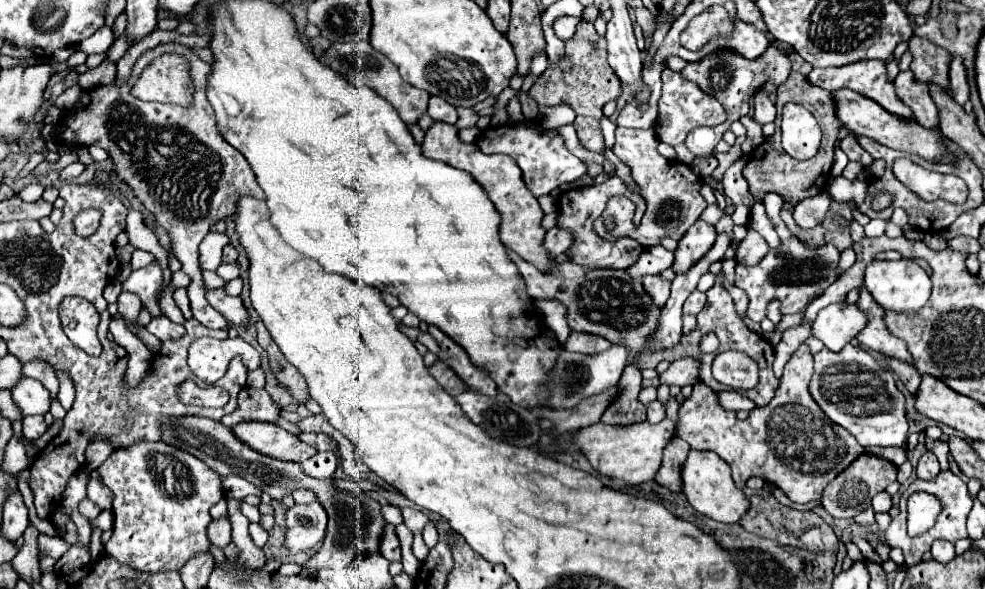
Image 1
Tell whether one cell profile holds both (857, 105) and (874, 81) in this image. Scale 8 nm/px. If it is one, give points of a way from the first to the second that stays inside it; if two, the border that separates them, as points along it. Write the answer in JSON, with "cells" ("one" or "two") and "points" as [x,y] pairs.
{"cells":"two","points":[[833,91],[846,88],[867,96],[871,100],[875,100],[887,112],[900,116],[902,119],[914,117]]}

